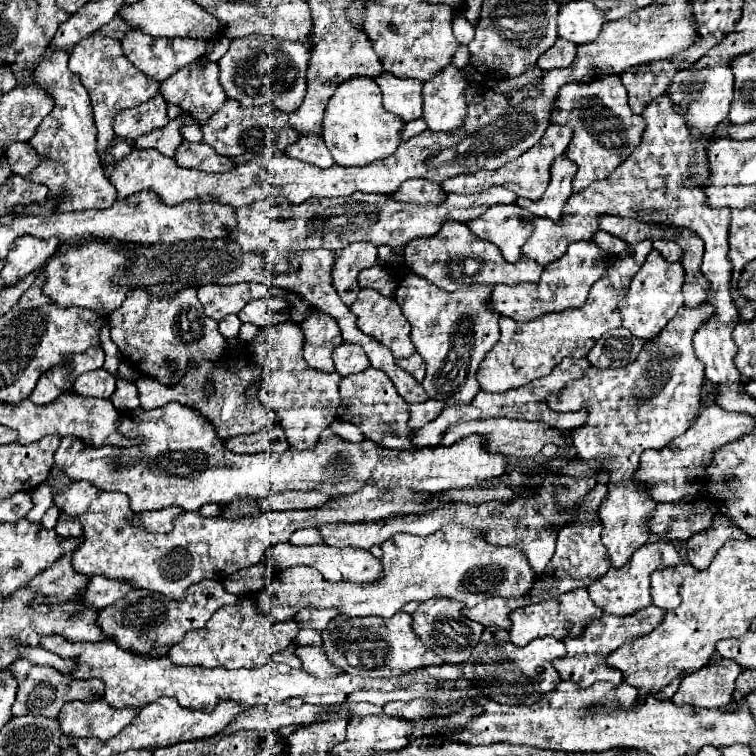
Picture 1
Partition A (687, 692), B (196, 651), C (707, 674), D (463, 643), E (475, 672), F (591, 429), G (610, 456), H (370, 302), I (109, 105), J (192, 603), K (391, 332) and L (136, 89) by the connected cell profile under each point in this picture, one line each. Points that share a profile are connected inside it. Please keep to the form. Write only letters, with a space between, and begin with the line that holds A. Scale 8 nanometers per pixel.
A C
B
D
E
F G
H K
I L
J

